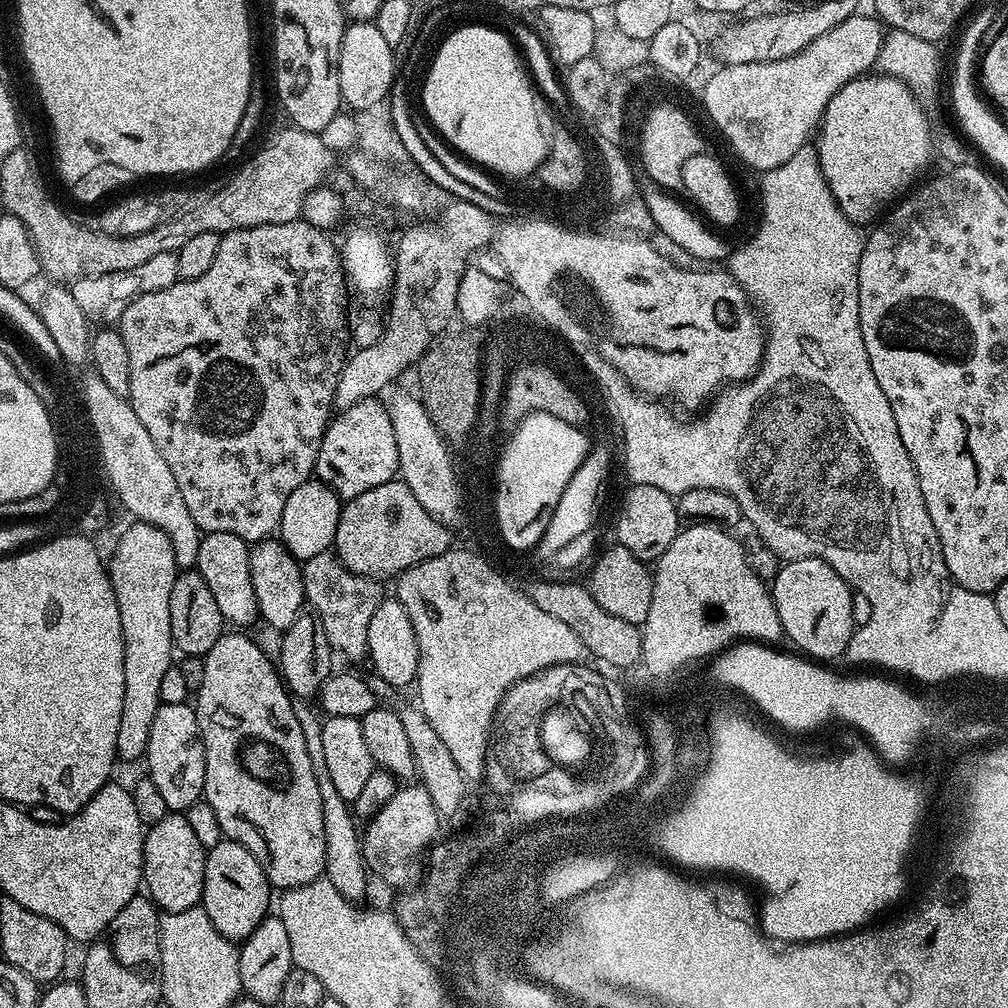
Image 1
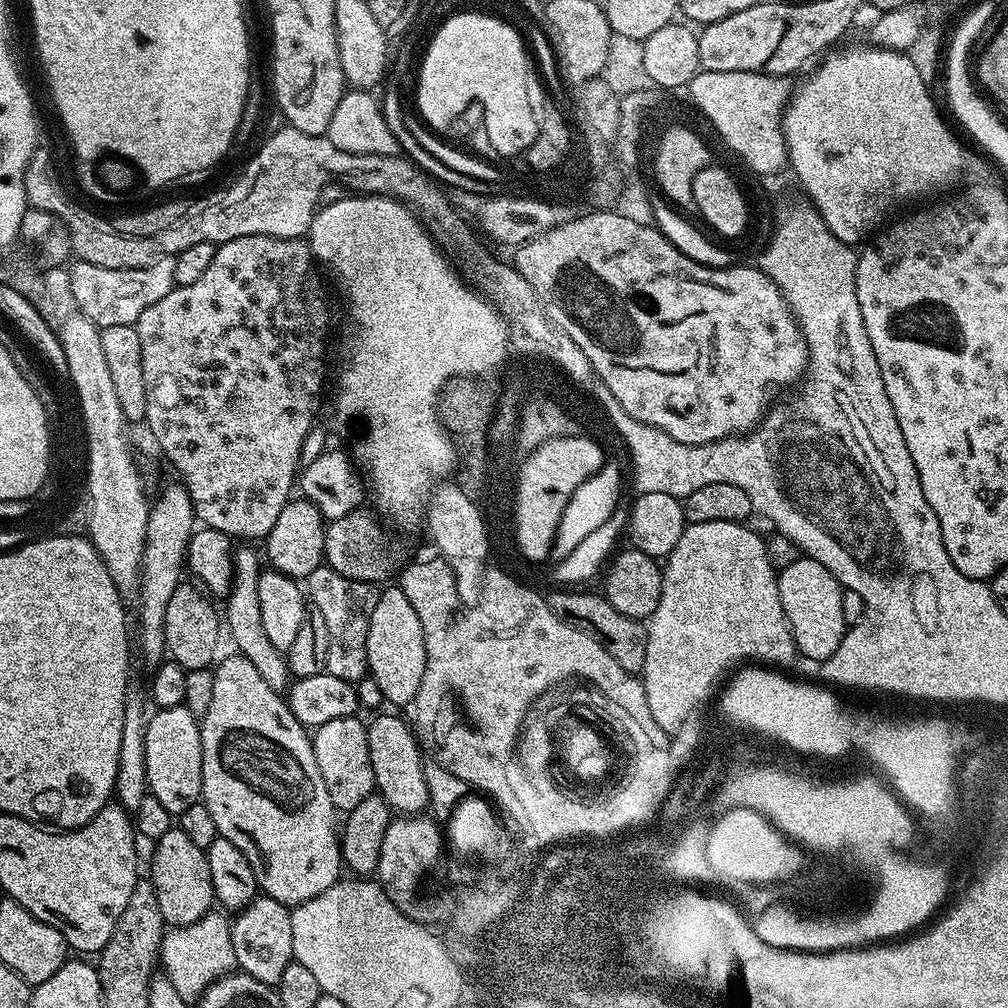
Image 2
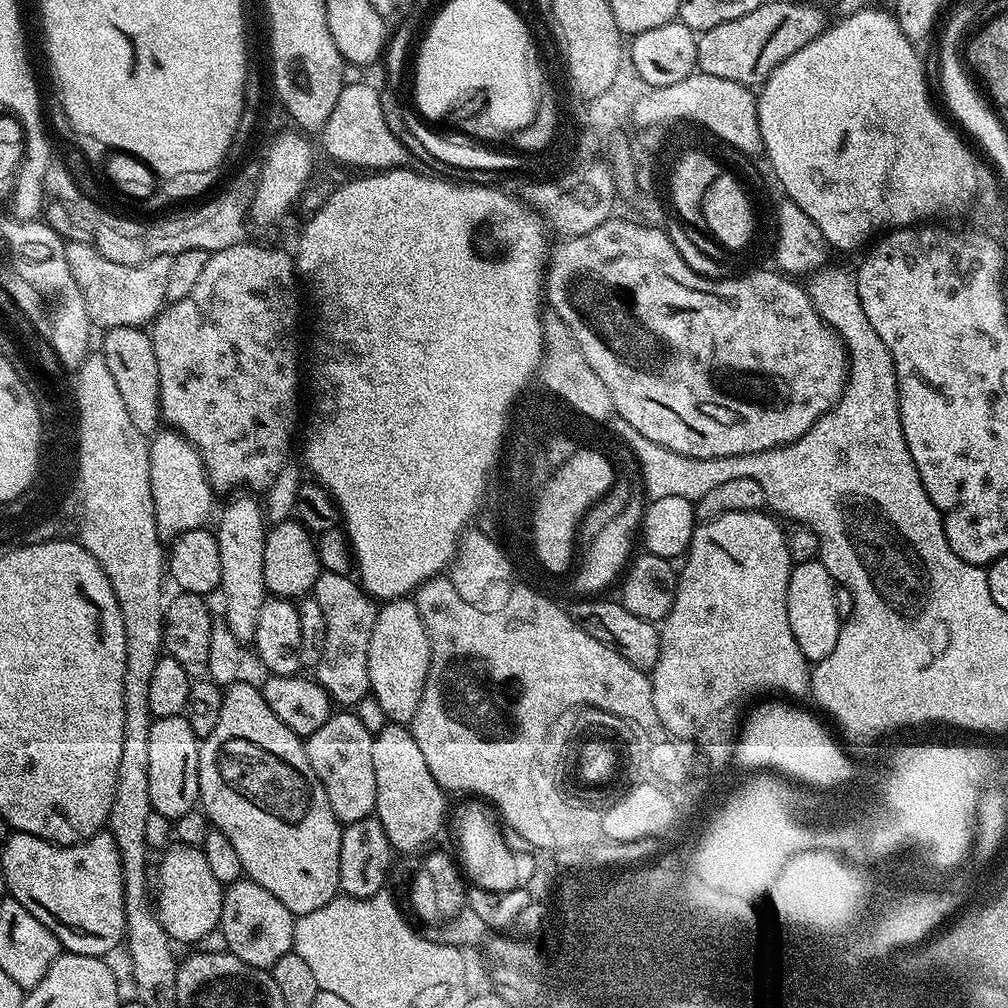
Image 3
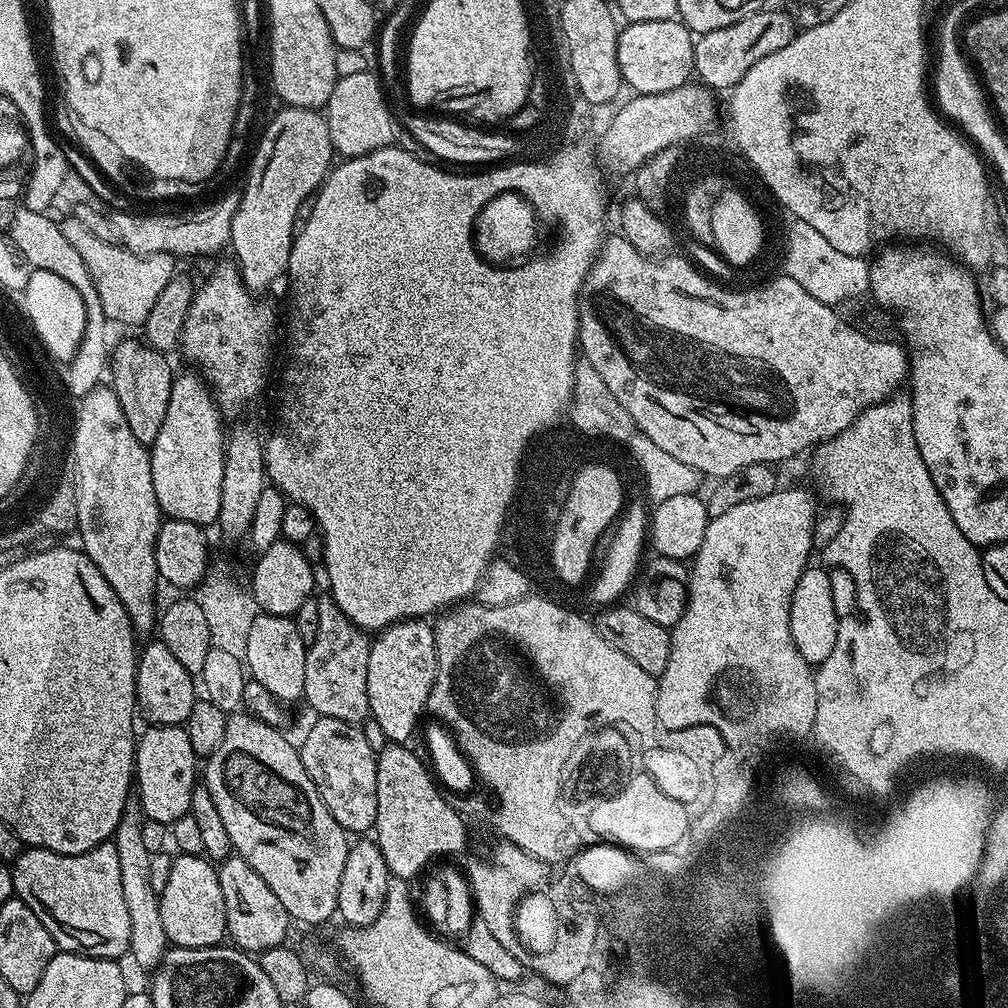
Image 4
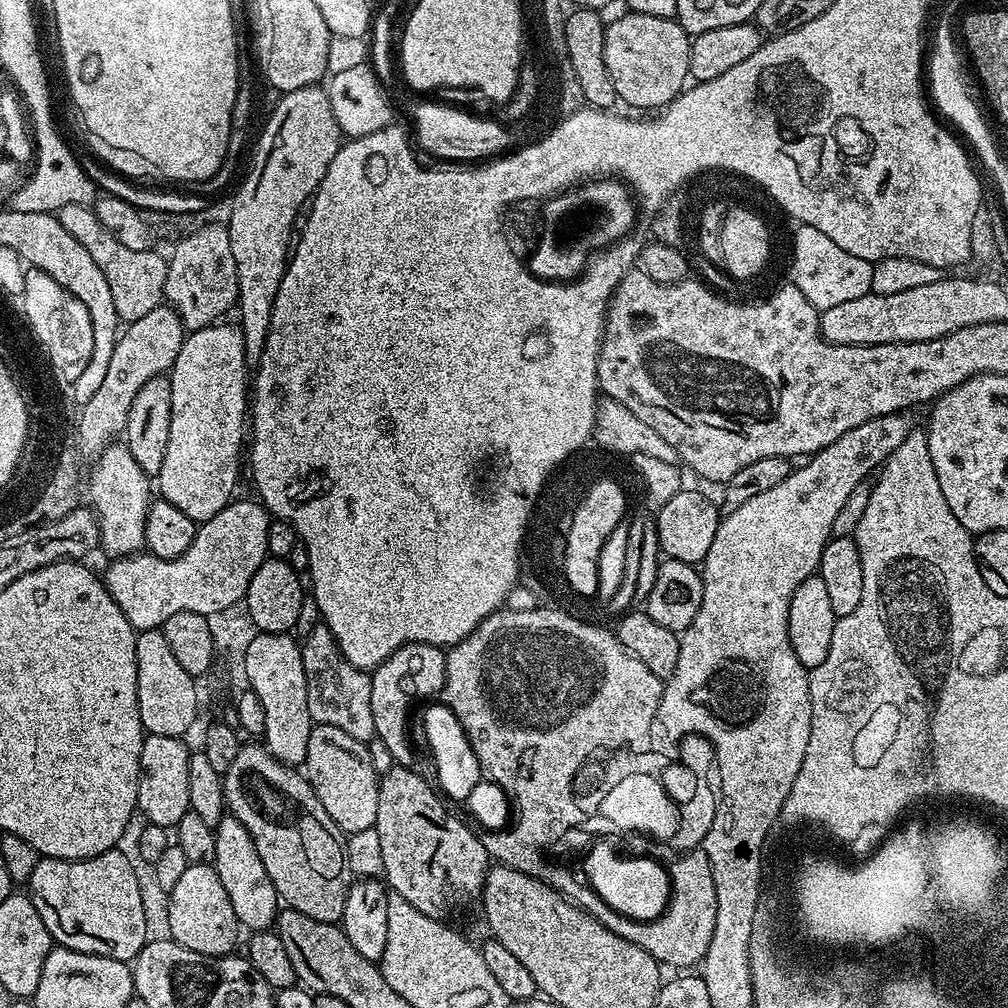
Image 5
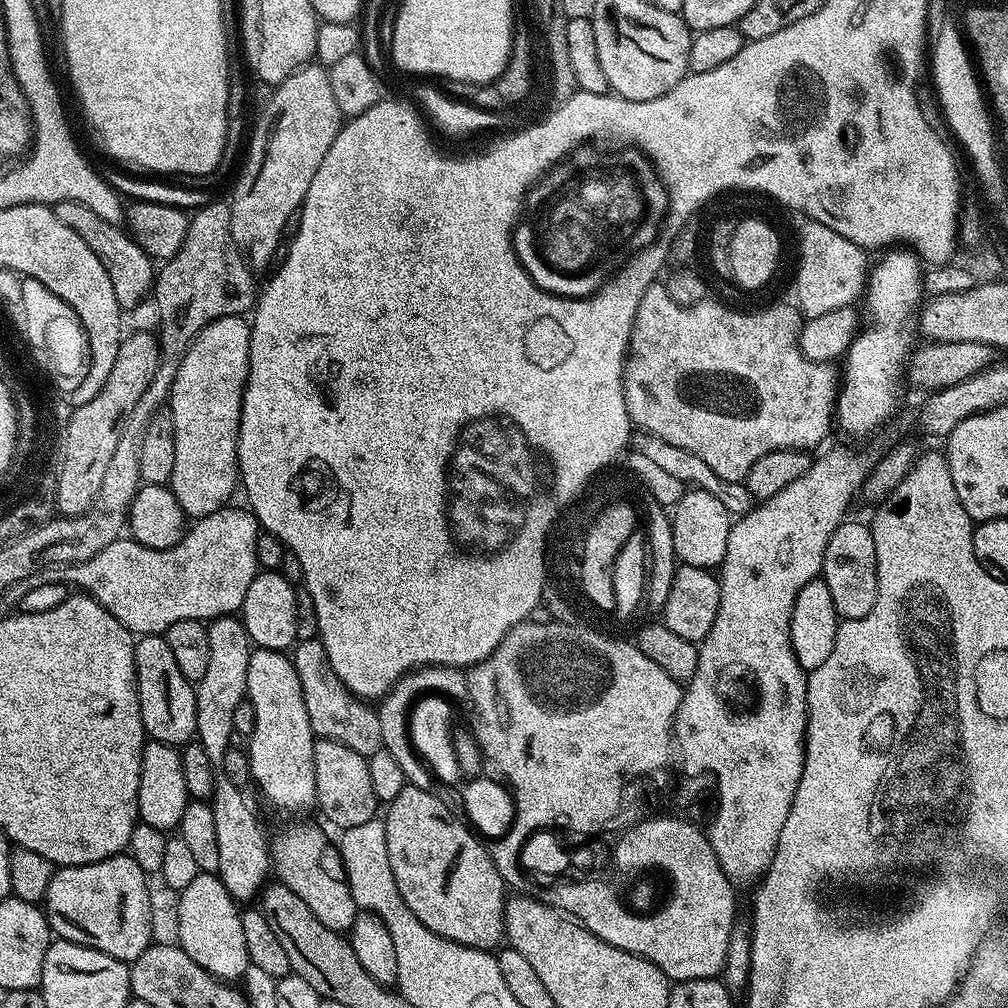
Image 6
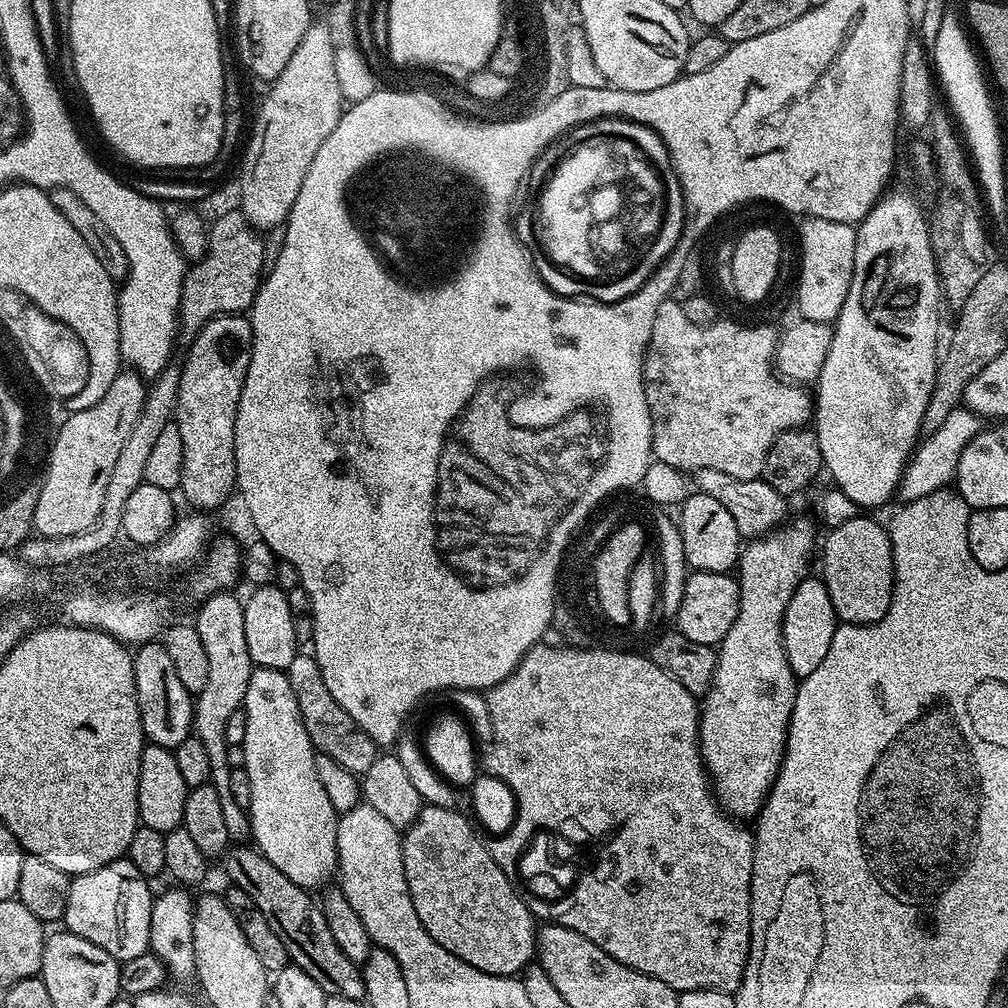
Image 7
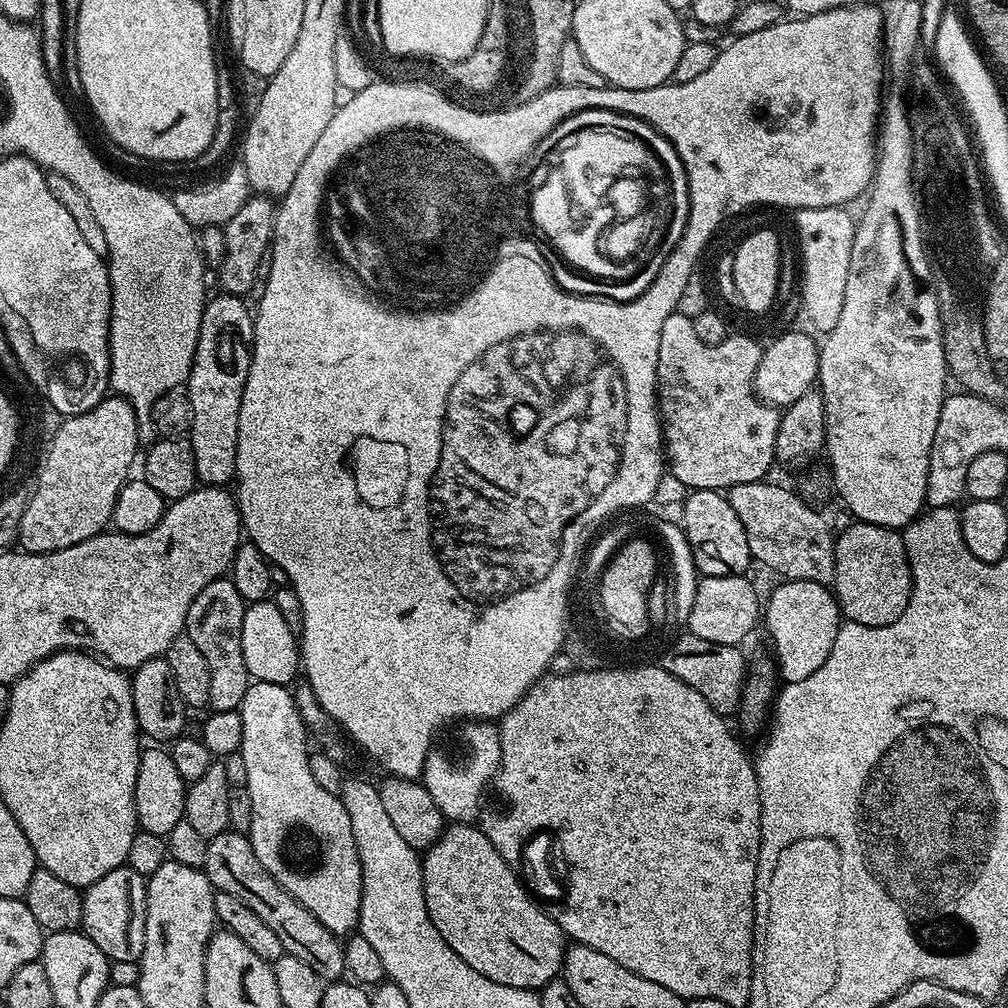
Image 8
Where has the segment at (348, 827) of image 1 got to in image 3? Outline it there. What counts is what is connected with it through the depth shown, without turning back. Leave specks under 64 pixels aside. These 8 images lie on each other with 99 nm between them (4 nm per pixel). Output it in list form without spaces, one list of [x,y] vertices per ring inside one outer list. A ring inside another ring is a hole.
[[[236,494],[220,512],[220,525],[214,528],[218,542],[218,559],[222,562],[219,595],[224,595],[222,613],[226,625],[241,645],[248,646],[255,641],[258,630],[258,614],[262,602],[269,595],[264,577],[264,555],[266,554],[265,509],[252,494]]]

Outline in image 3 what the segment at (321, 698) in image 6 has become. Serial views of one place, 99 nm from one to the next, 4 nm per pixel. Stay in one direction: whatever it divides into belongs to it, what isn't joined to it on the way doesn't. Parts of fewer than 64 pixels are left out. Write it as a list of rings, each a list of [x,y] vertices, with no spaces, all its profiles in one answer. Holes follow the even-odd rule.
[[[321,571],[314,598],[318,606],[322,606],[322,618],[326,618],[326,642],[322,658],[316,663],[314,678],[337,705],[355,706],[370,692],[370,630],[374,630],[377,605],[361,591],[351,575],[343,572]]]

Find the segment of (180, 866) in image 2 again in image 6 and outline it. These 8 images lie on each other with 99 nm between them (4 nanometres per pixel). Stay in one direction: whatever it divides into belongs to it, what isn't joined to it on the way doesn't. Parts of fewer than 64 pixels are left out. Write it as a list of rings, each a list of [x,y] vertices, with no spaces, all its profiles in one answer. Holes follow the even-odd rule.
[[[198,872],[194,880],[179,891],[179,898],[179,948],[190,954],[195,964],[202,966],[203,970],[218,980],[236,982],[236,979],[250,968],[238,901],[228,893],[219,875],[211,872]]]

